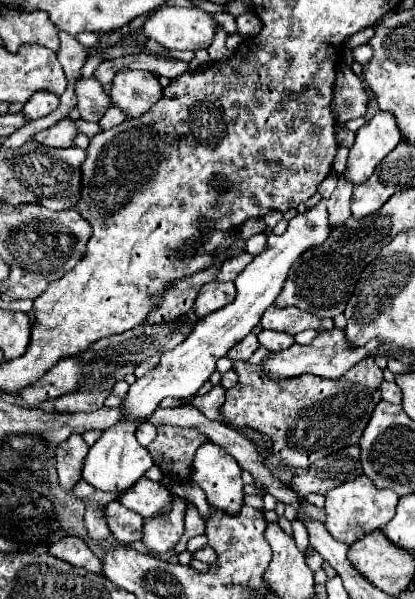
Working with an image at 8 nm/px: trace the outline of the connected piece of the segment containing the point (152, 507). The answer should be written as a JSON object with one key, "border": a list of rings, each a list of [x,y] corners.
{"border":[[[141,477],[141,481],[137,481],[127,493],[119,497],[119,503],[147,519],[163,515],[163,511],[171,507],[173,497],[175,495],[163,483],[155,483],[147,477]]]}

